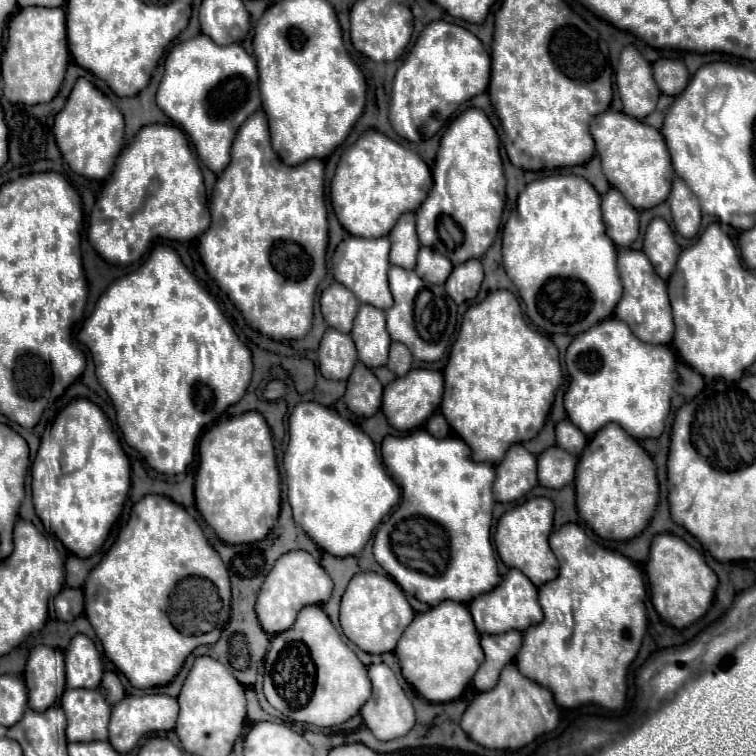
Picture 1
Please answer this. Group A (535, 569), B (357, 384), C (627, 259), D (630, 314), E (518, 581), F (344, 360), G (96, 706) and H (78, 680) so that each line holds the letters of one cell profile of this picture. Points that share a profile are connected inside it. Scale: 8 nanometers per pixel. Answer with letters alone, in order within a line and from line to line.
A
B
C D
E
F
G
H

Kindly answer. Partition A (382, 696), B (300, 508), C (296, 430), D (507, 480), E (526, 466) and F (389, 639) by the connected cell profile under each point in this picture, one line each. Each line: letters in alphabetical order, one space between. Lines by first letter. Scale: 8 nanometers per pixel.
A
B C
D E
F

